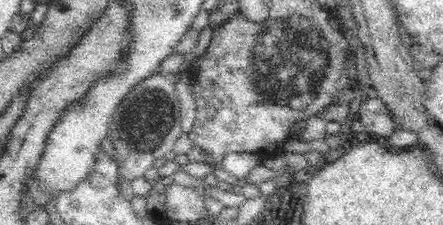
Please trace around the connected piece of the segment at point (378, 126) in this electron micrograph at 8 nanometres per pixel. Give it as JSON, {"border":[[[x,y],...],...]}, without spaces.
{"border":[[[379,96],[363,102],[359,110],[359,120],[366,131],[386,138],[397,129],[388,105]]]}

